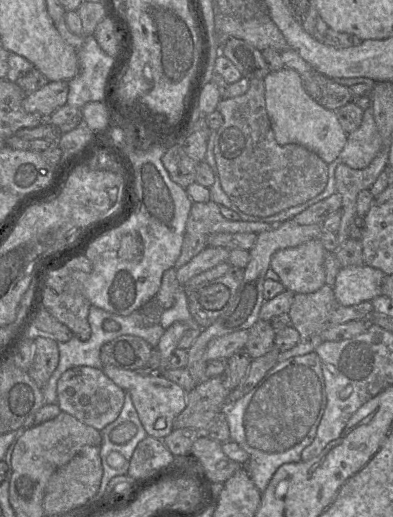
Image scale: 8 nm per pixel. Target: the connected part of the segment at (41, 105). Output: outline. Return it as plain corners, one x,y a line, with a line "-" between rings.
49,81
40,89
25,95
22,107
30,113
49,117
57,108
67,103
68,81

